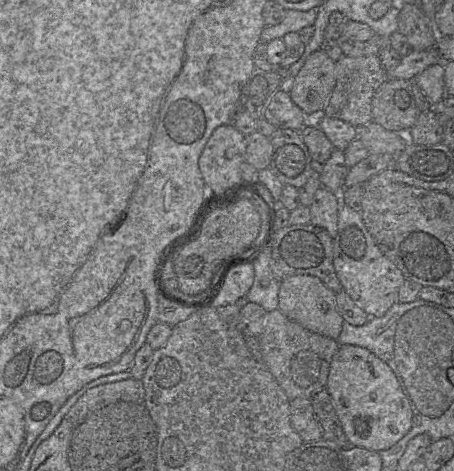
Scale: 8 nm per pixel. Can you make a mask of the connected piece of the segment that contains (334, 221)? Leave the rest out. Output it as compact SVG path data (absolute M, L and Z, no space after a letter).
M320 187L310 206L310 223L325 229L334 239L338 228L338 197L325 187Z

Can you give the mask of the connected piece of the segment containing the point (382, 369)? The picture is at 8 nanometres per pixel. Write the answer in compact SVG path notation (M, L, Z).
M339 345L326 389L350 445L381 452L394 446L412 427L413 412L395 373L366 348Z

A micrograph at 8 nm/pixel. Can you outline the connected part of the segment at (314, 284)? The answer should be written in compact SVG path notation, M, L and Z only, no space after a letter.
M293 275L280 281L278 309L304 328L334 340L339 337L344 323L337 311L336 294L319 278L311 275Z

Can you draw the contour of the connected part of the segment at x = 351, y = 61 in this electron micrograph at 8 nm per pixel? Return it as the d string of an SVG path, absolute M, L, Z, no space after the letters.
M378 56L346 57L336 63L336 85L323 111L323 115L344 121L353 127L372 122L372 99L378 88L387 80L387 72Z

